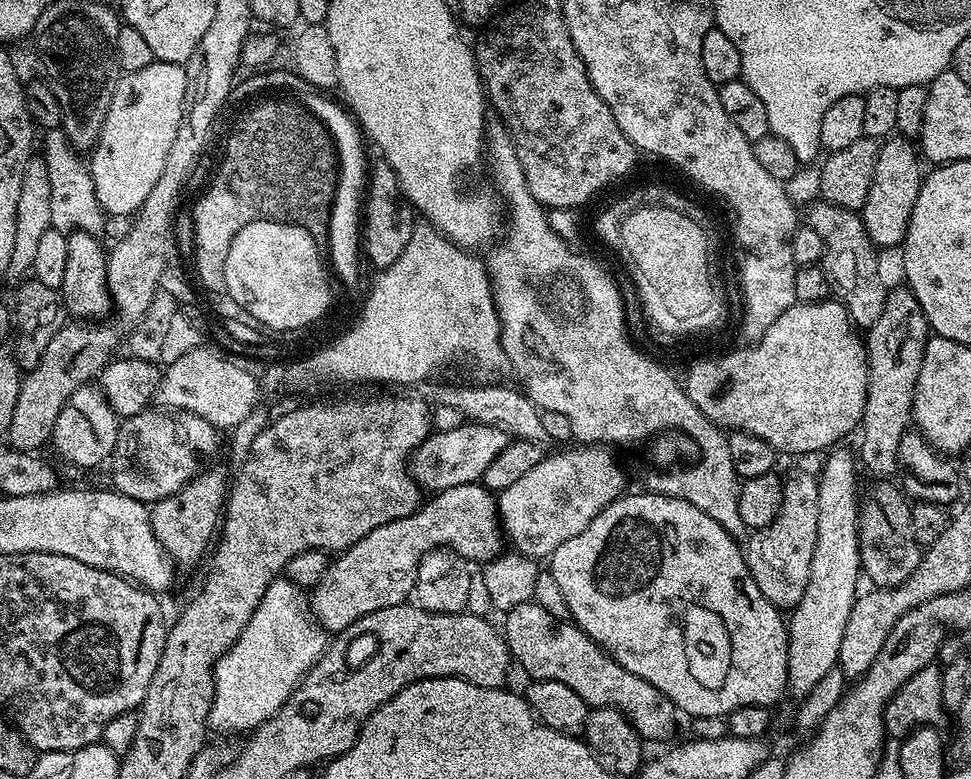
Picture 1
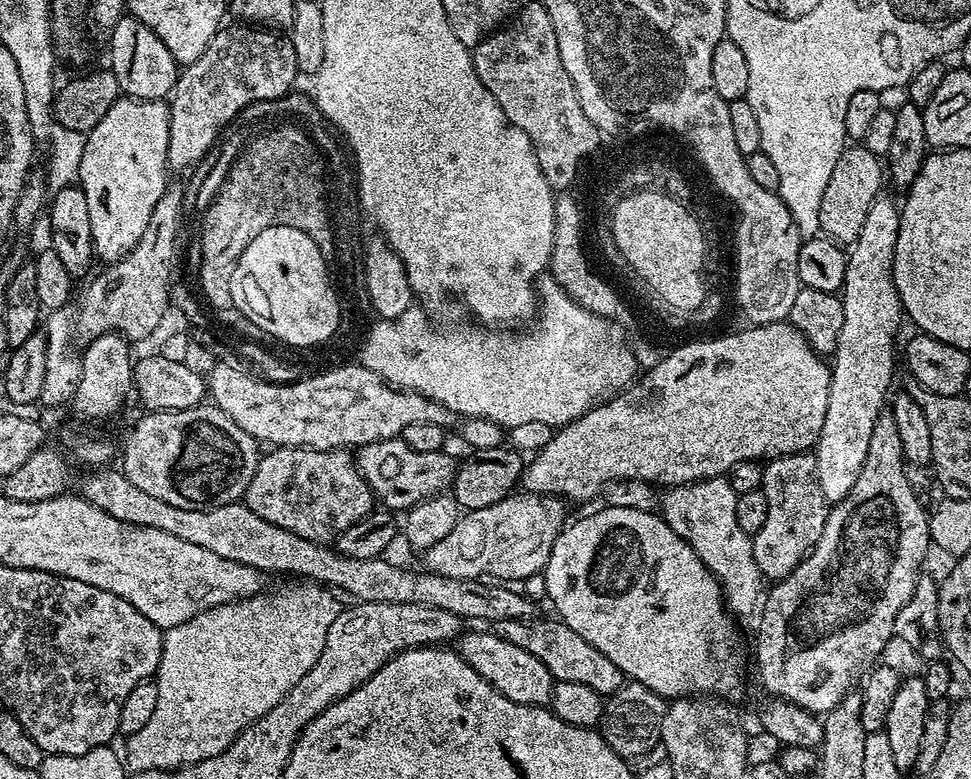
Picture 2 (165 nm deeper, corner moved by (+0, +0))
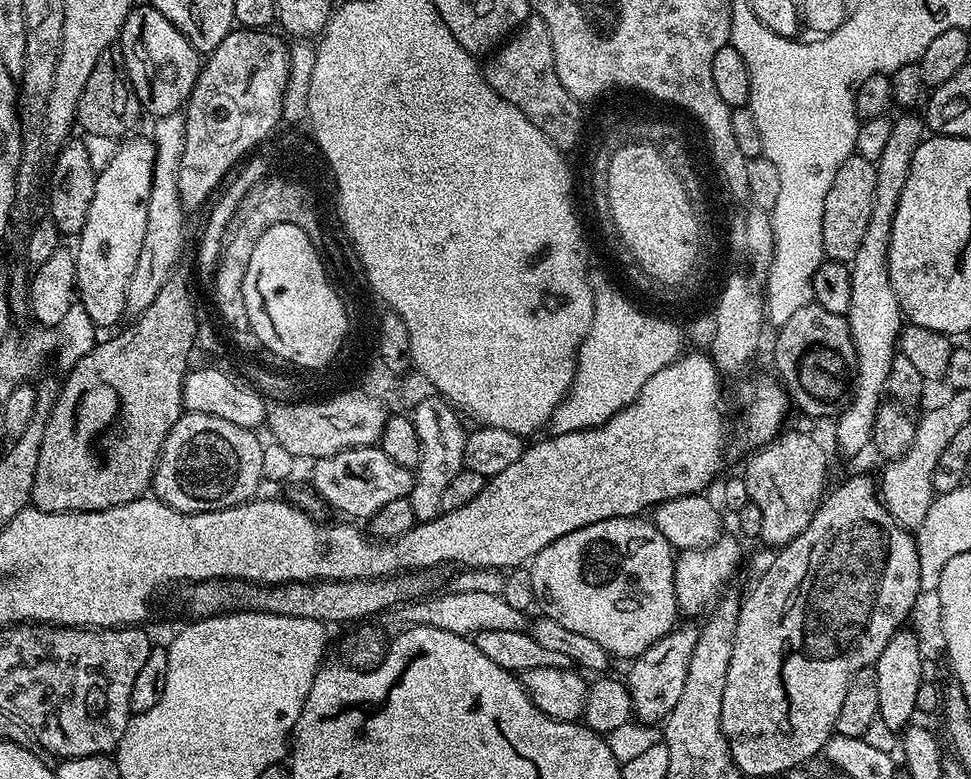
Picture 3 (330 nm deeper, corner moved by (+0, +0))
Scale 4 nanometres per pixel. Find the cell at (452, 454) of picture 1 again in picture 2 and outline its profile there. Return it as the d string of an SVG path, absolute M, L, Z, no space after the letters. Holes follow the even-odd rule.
M402 439L379 440L359 445L355 449L356 468L362 474L373 497L380 500L385 509L407 510L429 500L431 496L443 493L451 485L456 474L457 461L447 456L447 451L427 452L426 450L410 450Z

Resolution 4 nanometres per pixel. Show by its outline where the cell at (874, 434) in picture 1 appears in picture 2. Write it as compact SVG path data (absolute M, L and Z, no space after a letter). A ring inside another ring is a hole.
M881 414L874 422L874 430L870 433L870 446L866 450L866 462L862 462L862 474L858 474L858 482L854 482L850 494L846 494L846 498L829 507L826 526L822 526L822 538L814 542L812 553L802 558L802 562L785 580L777 580L767 589L758 612L760 629L756 632L756 668L760 671L760 680L764 683L765 690L769 692L767 694L769 697L797 704L798 707L813 714L829 712L831 708L838 706L840 699L853 687L852 679L855 678L856 671L867 660L875 661L877 659L875 656L887 646L888 639L890 641L893 639L894 618L898 618L898 610L902 610L902 606L910 600L916 580L922 574L923 568L920 567L924 564L924 555L927 554L928 548L930 549L929 513L926 510L924 512L923 506L920 505L921 497L916 495L910 488L910 483L906 482L905 463L902 438L898 438L898 426L890 414Z

